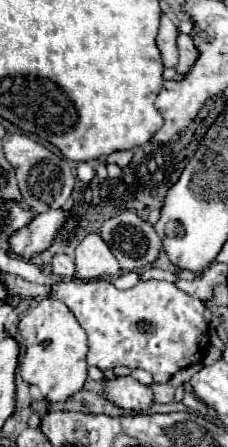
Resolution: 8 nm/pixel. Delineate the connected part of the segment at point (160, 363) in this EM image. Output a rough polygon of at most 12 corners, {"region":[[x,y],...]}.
{"region":[[171,282],[45,286],[89,338],[87,364],[155,384],[209,348],[205,304]]}

